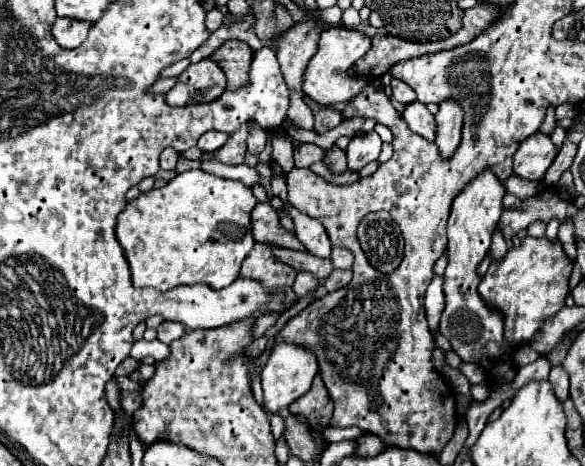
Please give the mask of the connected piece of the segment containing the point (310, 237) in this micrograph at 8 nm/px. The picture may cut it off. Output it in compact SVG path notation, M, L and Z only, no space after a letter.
M285 207L285 209L289 211L289 215L291 215L293 223L295 223L295 235L303 243L303 247L311 255L329 257L331 255L331 241L327 237L325 227L317 219L311 219L309 215L301 213L295 207Z

